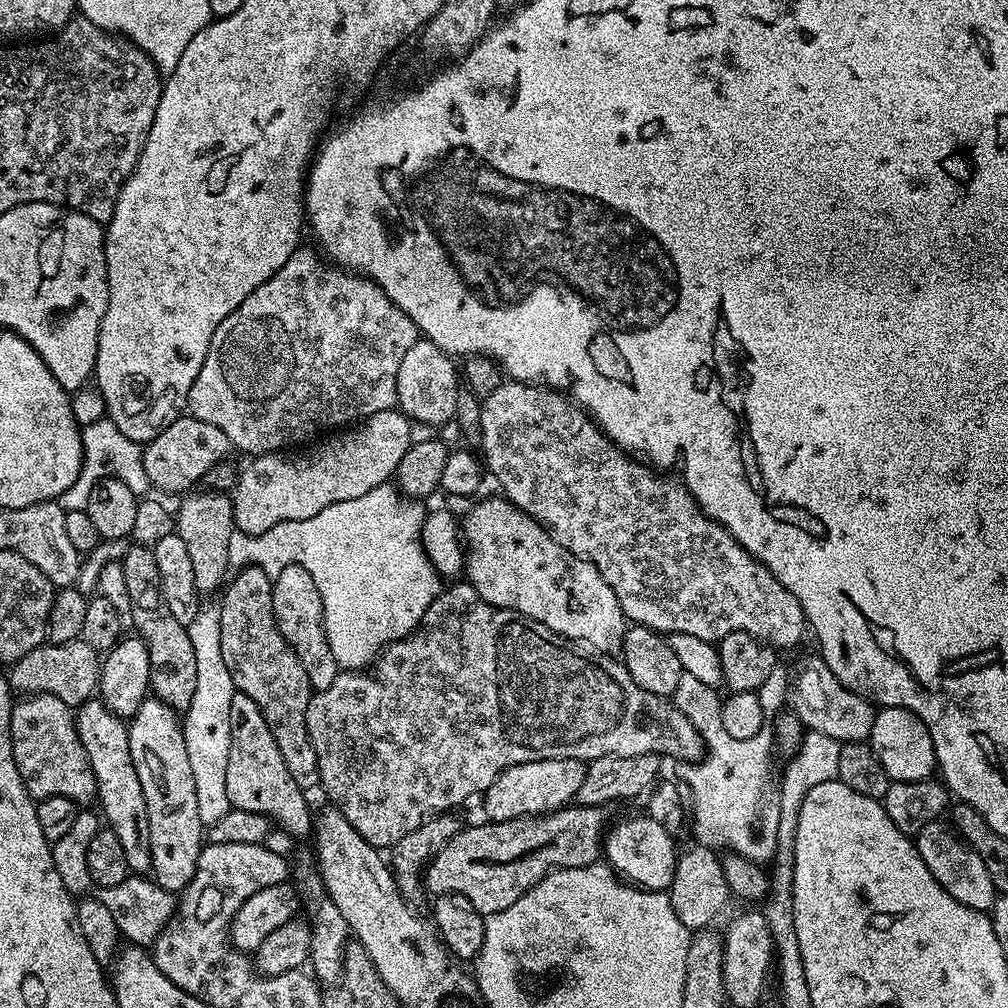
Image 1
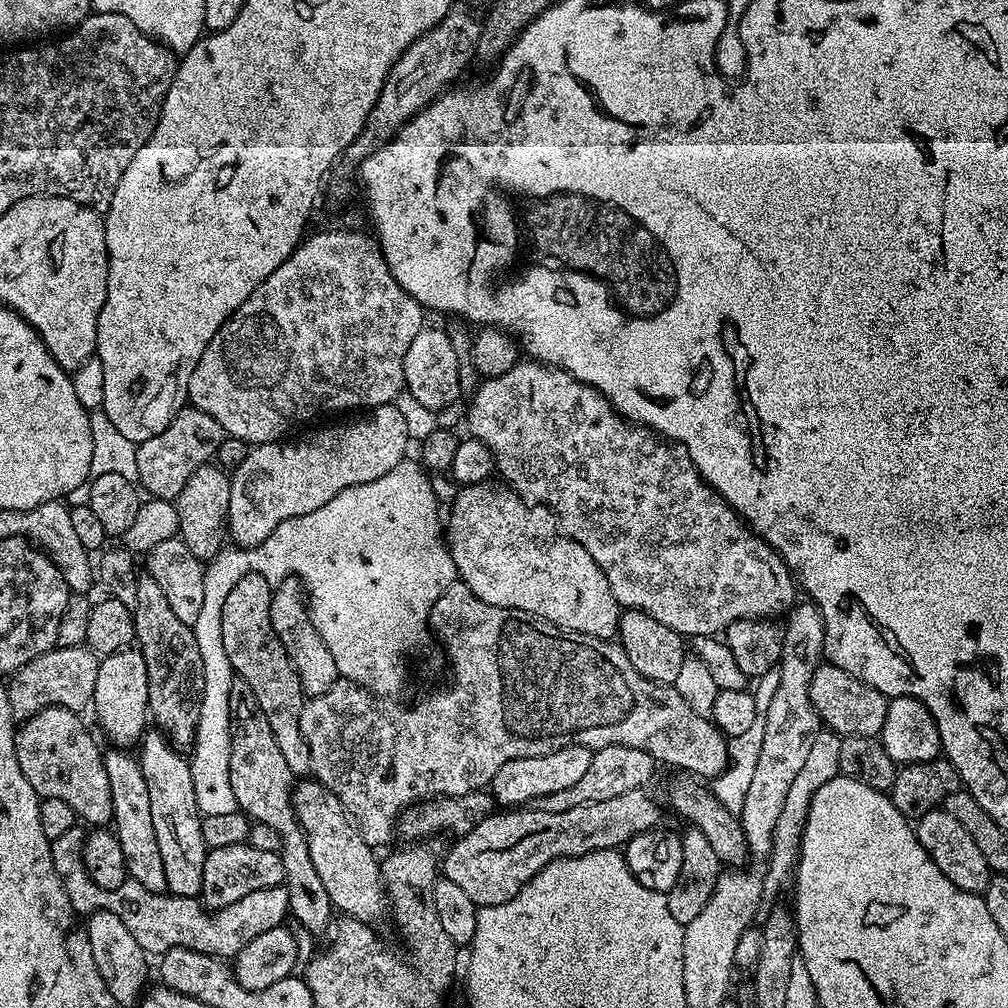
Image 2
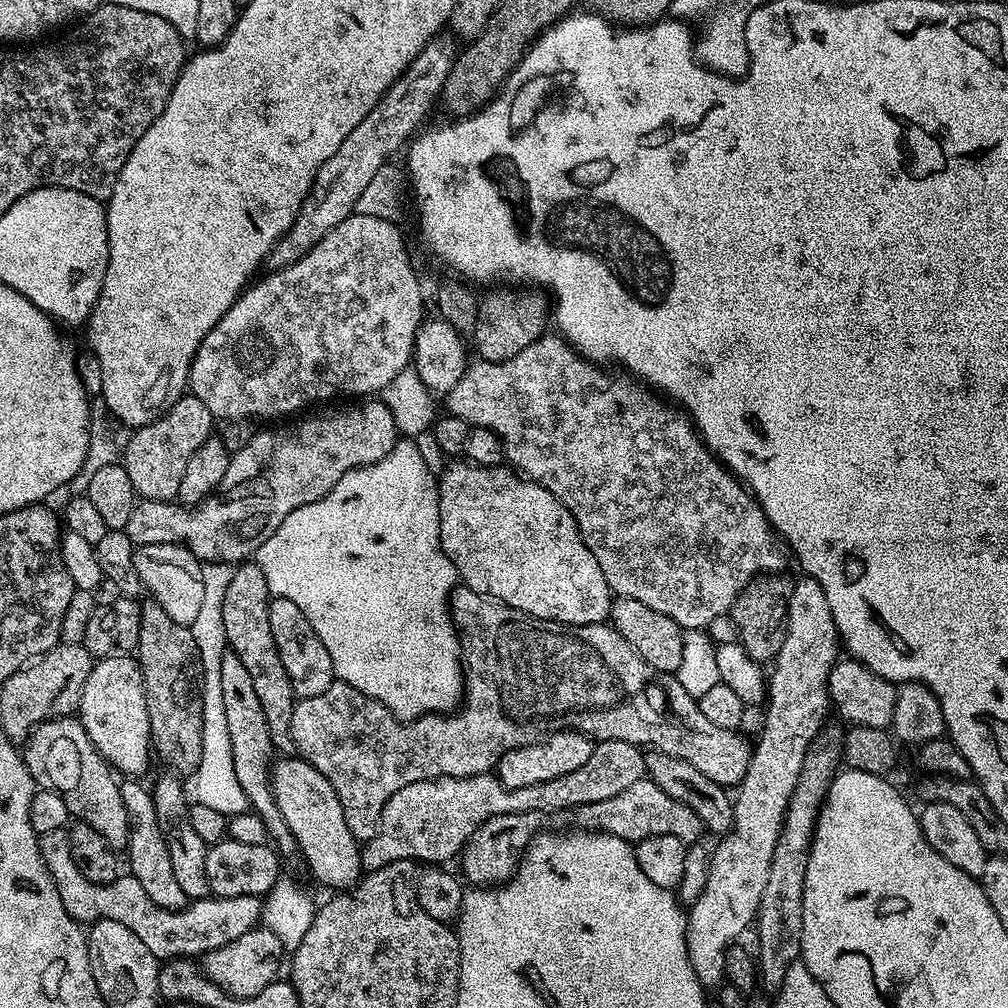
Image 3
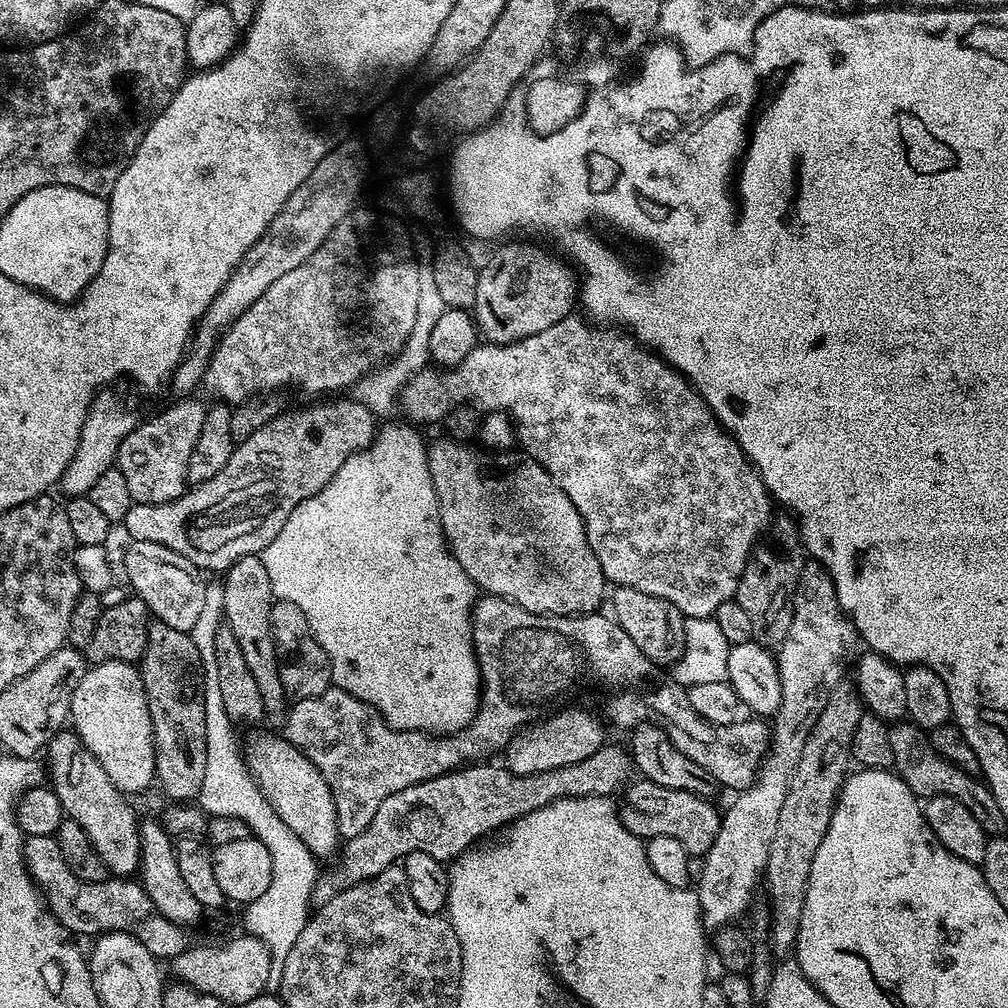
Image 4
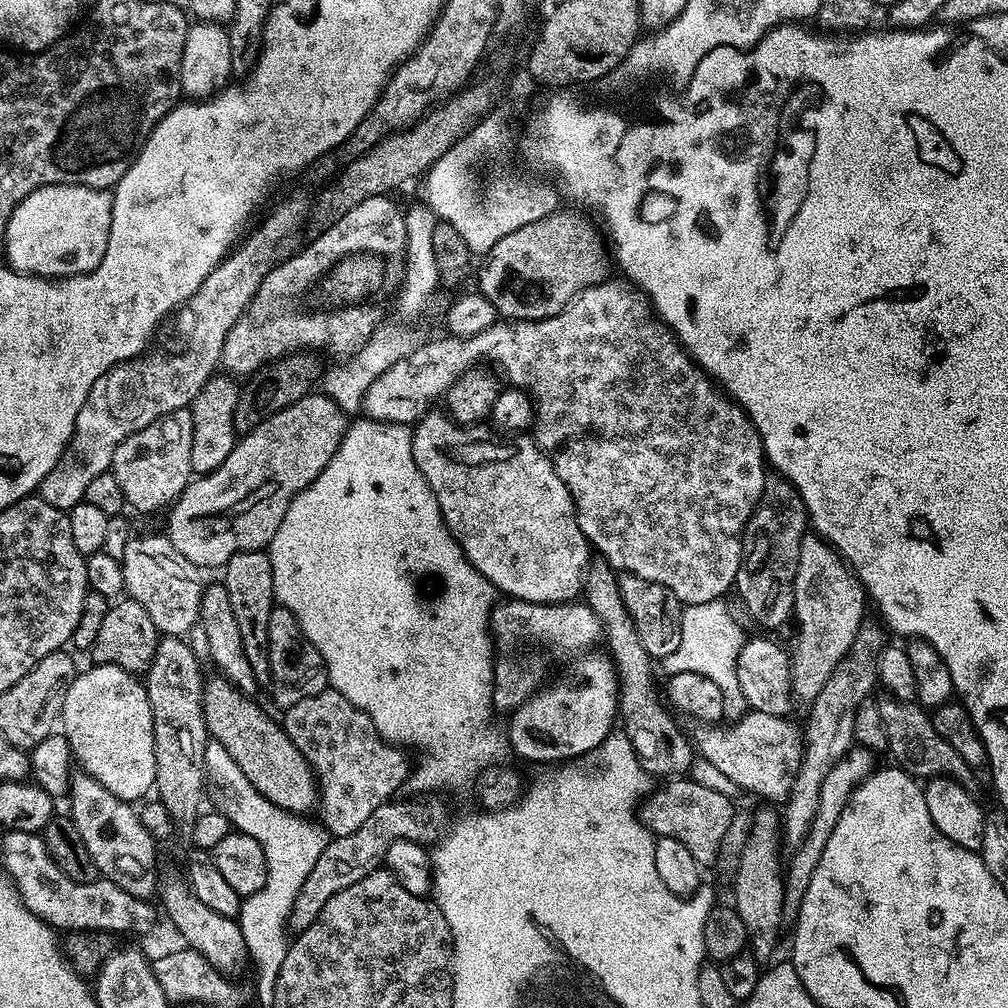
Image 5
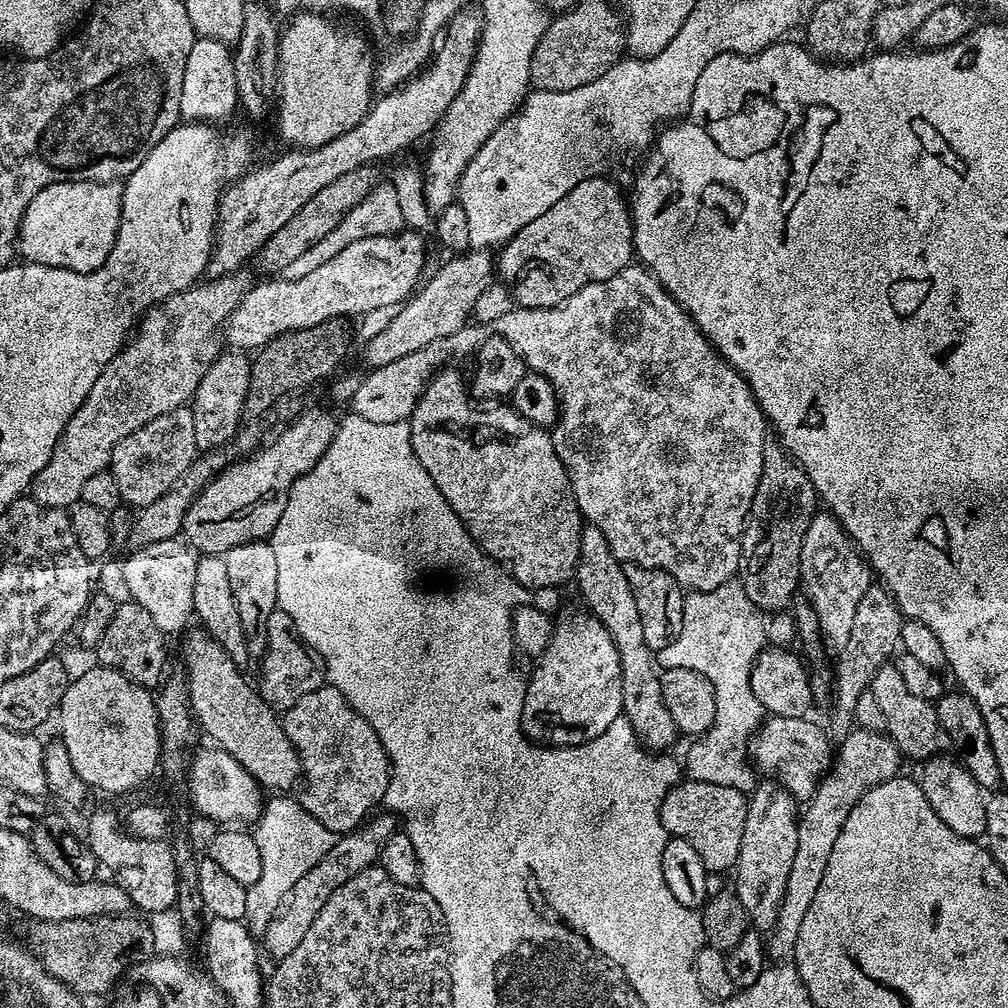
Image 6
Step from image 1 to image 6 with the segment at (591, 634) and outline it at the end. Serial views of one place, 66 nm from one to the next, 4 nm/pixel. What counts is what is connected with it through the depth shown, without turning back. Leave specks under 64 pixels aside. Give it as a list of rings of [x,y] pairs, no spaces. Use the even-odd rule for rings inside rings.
[[[441,370],[433,376],[432,380],[426,386],[422,398],[414,406],[410,417],[412,425],[412,453],[426,466],[426,474],[434,478],[442,498],[454,510],[454,514],[463,522],[464,529],[474,538],[477,546],[487,554],[490,559],[496,563],[504,565],[509,574],[519,582],[523,588],[535,590],[535,588],[556,588],[559,584],[564,584],[573,579],[576,563],[580,557],[580,534],[582,531],[582,517],[580,508],[576,505],[576,499],[572,493],[572,483],[568,480],[566,470],[558,458],[558,454],[552,445],[551,435],[545,429],[540,428],[537,424],[532,424],[522,414],[518,414],[515,408],[505,406],[505,408],[472,408],[468,401],[470,397],[469,389],[466,387],[466,380],[463,380],[456,372]]]

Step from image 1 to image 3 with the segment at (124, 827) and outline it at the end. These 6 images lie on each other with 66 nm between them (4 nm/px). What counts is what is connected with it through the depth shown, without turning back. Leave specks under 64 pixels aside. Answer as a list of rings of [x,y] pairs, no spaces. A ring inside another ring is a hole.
[[[128,778],[120,785],[122,802],[128,815],[128,847],[126,849],[126,868],[134,878],[138,878],[142,890],[158,906],[171,912],[184,907],[186,897],[174,879],[174,865],[170,863],[170,850],[165,825],[158,822],[158,814],[154,810],[154,798],[147,787],[140,785],[136,778]]]

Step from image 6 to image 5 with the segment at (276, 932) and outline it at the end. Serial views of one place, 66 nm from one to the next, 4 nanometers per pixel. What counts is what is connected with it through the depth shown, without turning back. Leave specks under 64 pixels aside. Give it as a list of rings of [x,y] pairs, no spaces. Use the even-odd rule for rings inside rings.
[[[424,794],[419,797],[420,801],[400,800],[393,798],[386,801],[354,834],[337,836],[329,839],[328,845],[318,854],[318,862],[314,862],[314,870],[302,882],[302,890],[298,890],[298,898],[294,898],[294,906],[288,915],[288,928],[293,933],[299,934],[307,930],[322,914],[322,906],[338,894],[338,890],[346,890],[346,886],[354,886],[366,874],[377,871],[383,865],[386,858],[386,850],[399,840],[416,840],[419,844],[432,846],[439,841],[449,827],[448,808],[440,801],[441,797],[436,794]]]

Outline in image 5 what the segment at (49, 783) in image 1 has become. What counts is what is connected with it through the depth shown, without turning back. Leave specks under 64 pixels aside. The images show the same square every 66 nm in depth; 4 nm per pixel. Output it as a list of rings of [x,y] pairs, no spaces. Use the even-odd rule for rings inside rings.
[[[80,770],[71,777],[70,799],[72,809],[70,815],[82,842],[86,842],[86,850],[90,850],[90,858],[94,858],[94,866],[98,866],[100,876],[105,880],[122,886],[130,894],[141,898],[152,898],[158,892],[158,868],[156,872],[156,847],[158,841],[146,830],[146,826],[140,820],[139,811],[129,801],[118,798],[106,790],[87,772]]]

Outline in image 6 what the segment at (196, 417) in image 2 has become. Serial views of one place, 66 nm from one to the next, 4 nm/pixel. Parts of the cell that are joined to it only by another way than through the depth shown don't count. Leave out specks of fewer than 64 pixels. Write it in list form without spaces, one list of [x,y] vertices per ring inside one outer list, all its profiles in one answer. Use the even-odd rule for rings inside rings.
[[[191,407],[175,408],[146,422],[146,426],[138,426],[134,434],[126,434],[112,451],[110,471],[114,482],[118,482],[121,501],[133,510],[158,502],[158,498],[162,498],[162,494],[183,476],[197,455]]]

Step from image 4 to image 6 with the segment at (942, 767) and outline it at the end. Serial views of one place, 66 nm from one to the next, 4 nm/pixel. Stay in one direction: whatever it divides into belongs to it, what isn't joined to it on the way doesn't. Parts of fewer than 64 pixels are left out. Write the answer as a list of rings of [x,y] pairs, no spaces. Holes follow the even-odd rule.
[[[895,663],[883,664],[872,680],[870,691],[874,699],[882,706],[882,714],[886,717],[887,735],[900,747],[901,757],[917,762],[929,760],[931,756],[947,753],[952,748],[952,740],[940,725],[935,703],[924,700],[907,689],[906,682]]]

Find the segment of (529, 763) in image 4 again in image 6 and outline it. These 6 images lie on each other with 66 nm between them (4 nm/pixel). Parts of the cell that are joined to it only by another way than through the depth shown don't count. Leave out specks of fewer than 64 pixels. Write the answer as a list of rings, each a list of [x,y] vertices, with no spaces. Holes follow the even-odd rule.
[[[587,610],[568,612],[555,621],[548,645],[535,661],[532,677],[527,677],[524,690],[524,705],[520,711],[520,726],[529,740],[543,745],[565,748],[578,746],[598,738],[614,718],[623,713],[622,674],[619,666],[619,652],[610,631],[598,617]]]

